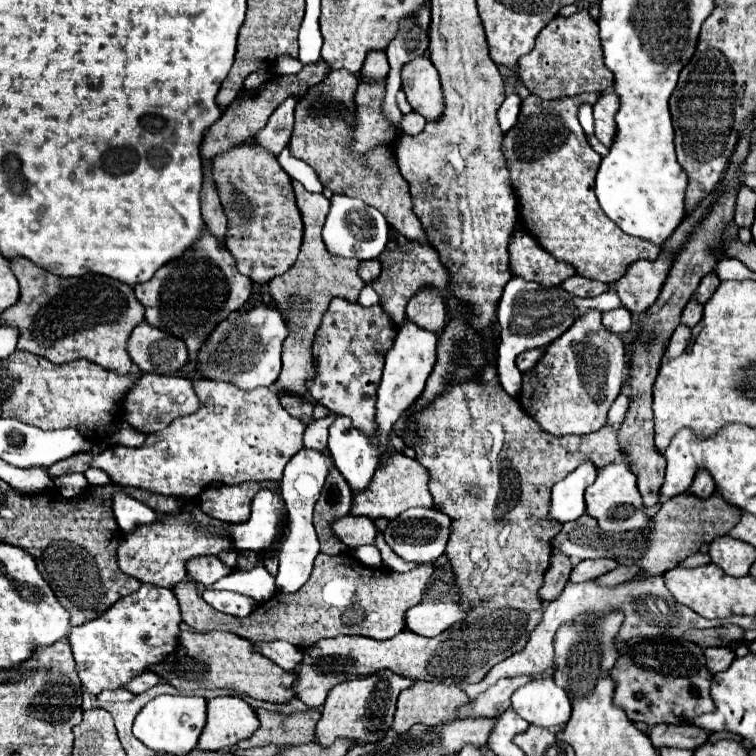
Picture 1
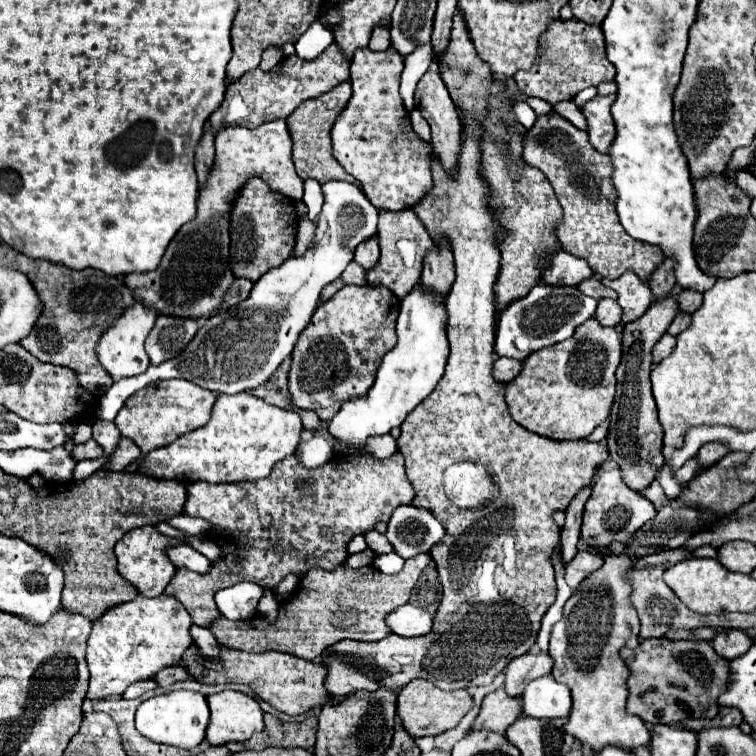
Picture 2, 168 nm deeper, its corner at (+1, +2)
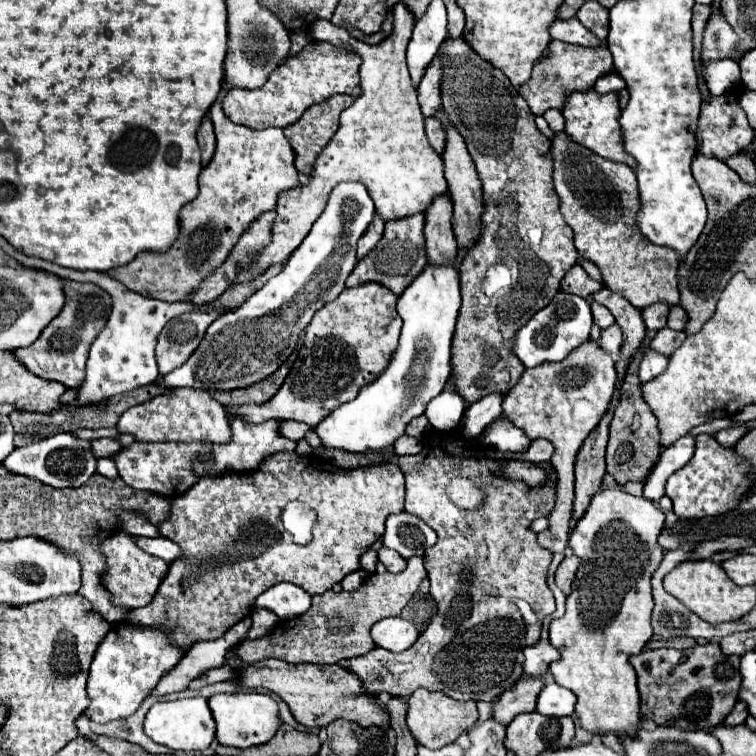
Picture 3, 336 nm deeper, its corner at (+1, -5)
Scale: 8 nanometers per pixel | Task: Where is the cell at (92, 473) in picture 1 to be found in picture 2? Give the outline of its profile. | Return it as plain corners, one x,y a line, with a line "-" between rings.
122,436
120,442
118,442
118,446
116,446
116,450
112,452
110,460
104,464
104,468
106,468
106,470
124,470
128,464
136,462
136,458
138,458
140,454
142,454
142,452
140,452
140,448
136,446
136,442
132,442
130,438

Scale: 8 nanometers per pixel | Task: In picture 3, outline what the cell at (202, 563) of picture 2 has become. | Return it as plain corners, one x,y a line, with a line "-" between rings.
136,537
136,543
142,551
150,553
150,555
156,555
160,559
166,559
166,563
172,563
174,559
180,557
180,547
166,539
166,537
160,537
160,539
150,539
150,537

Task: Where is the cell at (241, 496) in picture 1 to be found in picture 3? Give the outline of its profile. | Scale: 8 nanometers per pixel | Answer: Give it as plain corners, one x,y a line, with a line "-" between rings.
284,451
282,455
270,455
270,459
266,459
266,463
262,463
262,467
258,471
252,471
250,475
234,475
234,471
232,471
230,475
200,479
184,495
172,499
172,511
170,511
168,519
158,525
160,535
172,539
182,549
180,559
174,559
174,563
170,563
168,575
166,575
164,583
158,587
152,603
146,607
128,611
126,623
144,625
144,627
160,627
168,633
168,639
178,649
182,649
182,653
188,653
190,647
198,641
210,641
210,639
222,637
232,625
236,625
238,621
242,621
246,617
246,613
254,605
254,599
258,593
264,593
268,587
272,587
280,581
290,581
290,583
302,587
304,591
308,591
310,595
318,595
318,593
332,589
334,583
340,583
348,573
360,569
360,557
370,549
372,543
376,543
384,535
384,521
388,519
388,515
400,513
402,509
404,509
404,475
396,463
358,467
358,469
340,469
340,467
328,465
322,457
316,457
316,455
298,455
296,451

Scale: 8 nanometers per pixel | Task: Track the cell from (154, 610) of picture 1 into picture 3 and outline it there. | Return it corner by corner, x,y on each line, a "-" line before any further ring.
116,623
100,643
88,677
90,705
84,711
96,723
110,723
132,715
142,701
154,691
164,673
182,659
182,651
174,647
158,627
136,627

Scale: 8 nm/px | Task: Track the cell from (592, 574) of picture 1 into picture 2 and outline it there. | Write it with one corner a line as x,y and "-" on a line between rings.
584,548
574,556
574,560
566,566
566,582
570,588
578,588
578,584
590,576
590,572
596,572
604,564
604,558
600,554
592,554

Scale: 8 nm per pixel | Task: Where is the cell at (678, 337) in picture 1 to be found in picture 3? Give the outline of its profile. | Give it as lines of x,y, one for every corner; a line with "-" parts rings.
646,349
642,353
642,361
640,361
640,371
638,377
642,383
648,383
650,379
656,379
658,375
662,375
668,367
668,357
654,353
652,349

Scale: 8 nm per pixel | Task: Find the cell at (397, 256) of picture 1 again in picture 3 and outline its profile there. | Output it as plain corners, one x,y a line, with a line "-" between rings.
424,213
386,221
386,229
382,239
378,241
378,247
374,247
370,255
362,257
356,263
354,271
346,279
346,287
356,287
366,281
376,281
386,285
392,293
400,295
412,283
412,279
416,279
422,273
426,265
428,265
428,257
426,257
426,245
424,245

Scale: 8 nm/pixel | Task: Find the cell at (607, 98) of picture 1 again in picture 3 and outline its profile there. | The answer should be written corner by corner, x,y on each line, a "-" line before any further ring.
594,87
590,91
574,91
574,95
570,95
570,99
566,101
566,107
562,107
562,115
566,119
566,133
572,141
594,151
596,155
600,155
604,159
626,163
626,165
634,167
634,159
630,159
630,155
626,155
626,151
622,147
622,129
618,123
620,105
618,105
616,93
600,95
594,91

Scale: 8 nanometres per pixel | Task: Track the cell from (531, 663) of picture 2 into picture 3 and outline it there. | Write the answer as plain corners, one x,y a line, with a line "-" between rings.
540,639
538,643
526,647
524,655
526,655
524,675
530,675
530,677
536,677
536,675
546,673
548,667
550,667
550,663
560,657
558,649
552,647
552,643
548,639

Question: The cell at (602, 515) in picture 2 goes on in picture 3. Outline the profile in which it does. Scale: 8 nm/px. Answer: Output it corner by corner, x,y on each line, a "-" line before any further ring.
602,489
594,495
590,507
578,519
570,533
568,545
574,555
582,559
586,567
578,567
572,593
566,599
566,613
550,623
550,643
560,651
560,659
550,665
554,681
576,693
576,713
582,727
590,733
616,733
636,735
640,721
640,697
636,687
636,671
628,663
630,655
636,655
652,637
650,615
654,609
650,579
664,557
658,545
658,535
664,527
664,513
644,497
634,497
622,489

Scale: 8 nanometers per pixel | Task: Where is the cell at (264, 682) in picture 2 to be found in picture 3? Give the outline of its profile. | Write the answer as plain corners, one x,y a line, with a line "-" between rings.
264,659
260,663
244,667
234,681
248,689
264,687
274,691
290,705
296,721
306,727
326,727
336,719
346,719
358,723
360,727
382,727
384,731
390,729
388,711
378,703
374,695
368,695
362,687
362,681
342,665
312,665

